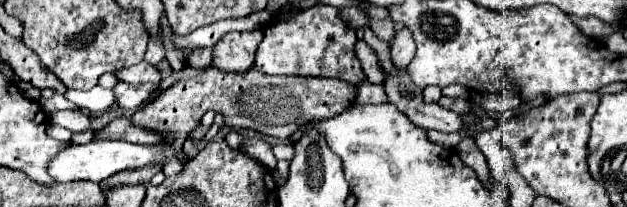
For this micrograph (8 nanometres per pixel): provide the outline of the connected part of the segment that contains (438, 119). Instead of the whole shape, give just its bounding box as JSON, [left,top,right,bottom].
[386,70,466,132]

